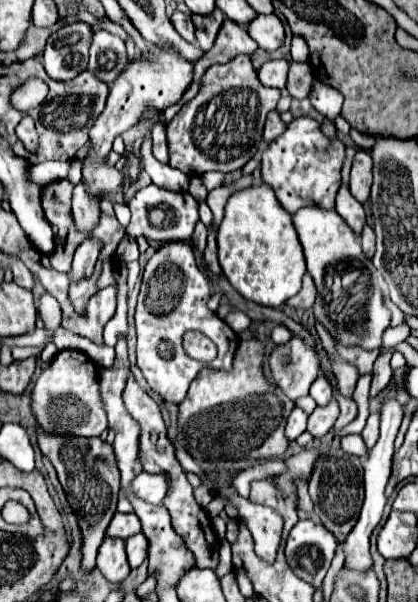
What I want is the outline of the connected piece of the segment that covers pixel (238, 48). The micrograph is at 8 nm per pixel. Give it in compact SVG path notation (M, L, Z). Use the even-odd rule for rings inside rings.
M225 19L223 21L223 27L217 35L217 41L213 45L211 51L205 53L203 59L195 61L195 67L193 67L193 83L201 79L201 75L215 63L225 63L225 61L231 61L233 57L237 55L253 55L257 51L257 43L249 37L247 29L237 25L235 21L231 19Z

